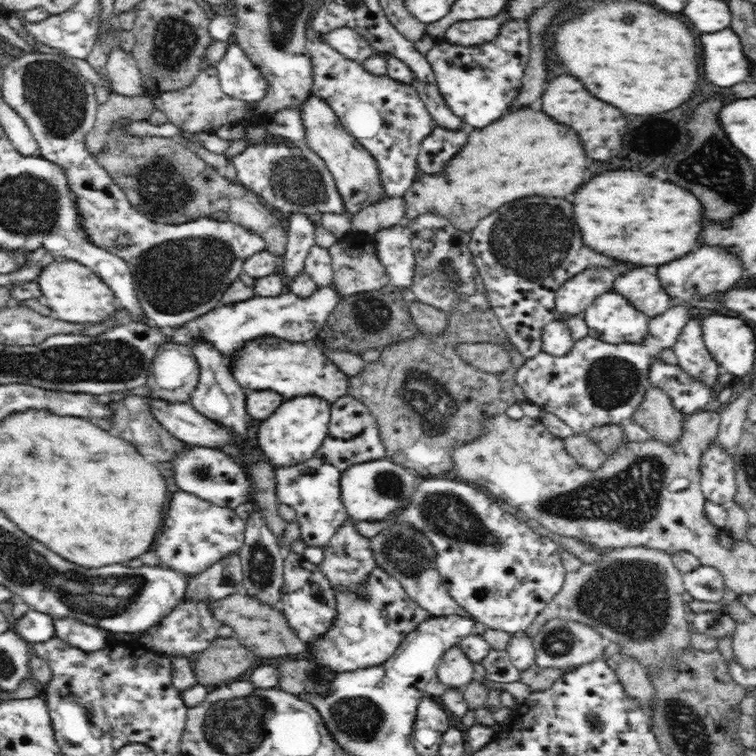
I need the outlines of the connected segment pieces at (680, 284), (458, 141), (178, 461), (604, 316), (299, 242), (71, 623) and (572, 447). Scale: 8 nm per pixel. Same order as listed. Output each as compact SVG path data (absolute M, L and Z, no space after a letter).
M698 248L696 252L690 252L678 260L672 260L670 264L664 264L656 270L658 280L668 297L674 300L674 304L690 304L694 300L710 298L712 294L725 293L736 286L741 278L741 265L736 259L722 254L720 250L712 248Z
M437 125L432 133L422 140L417 156L417 166L423 172L440 172L440 168L444 168L444 164L466 144L471 129L464 126L460 129L448 129Z
M184 444L180 452L176 452L169 461L174 468L175 485L180 491L202 497L211 504L229 507L232 510L246 501L249 480L228 450L221 447Z
M607 292L582 314L590 336L607 343L637 342L646 336L649 319L624 297Z
M290 212L287 232L286 251L284 254L285 275L294 277L305 265L310 247L315 244L315 228L307 212Z
M55 620L55 629L58 637L87 655L104 650L110 642L109 631L78 620Z
M586 433L576 434L563 439L568 454L578 463L580 469L589 472L604 470L607 456L588 439Z

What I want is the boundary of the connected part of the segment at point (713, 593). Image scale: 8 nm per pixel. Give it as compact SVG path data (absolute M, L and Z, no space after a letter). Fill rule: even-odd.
M700 565L696 570L683 573L685 590L696 600L706 602L722 601L725 582L720 573L710 567Z

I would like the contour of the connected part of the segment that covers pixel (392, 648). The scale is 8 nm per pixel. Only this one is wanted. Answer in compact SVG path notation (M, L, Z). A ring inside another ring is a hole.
M375 569L354 586L334 587L335 618L326 632L307 643L304 656L316 667L334 675L346 675L381 667L390 660L408 634L432 618L432 614L411 600L402 585L382 569Z

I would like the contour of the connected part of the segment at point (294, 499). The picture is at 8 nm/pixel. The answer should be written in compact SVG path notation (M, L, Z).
M316 456L292 468L276 470L278 474L278 499L294 508L301 523L300 537L308 547L326 547L338 534L340 527L349 520L341 500L341 471L333 464L325 463Z

